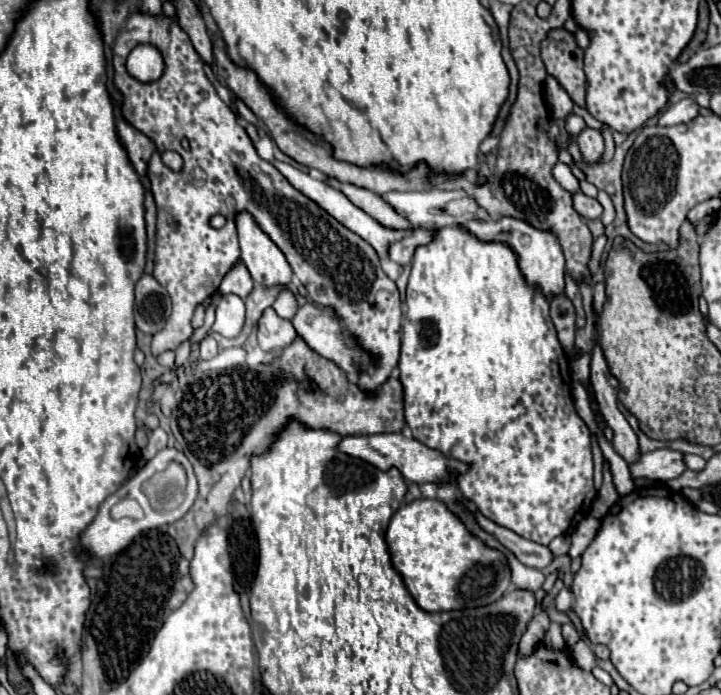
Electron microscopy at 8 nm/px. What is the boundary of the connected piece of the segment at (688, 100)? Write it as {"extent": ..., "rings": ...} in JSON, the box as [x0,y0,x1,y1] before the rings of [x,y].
{"extent":[658,97,698,125],"rings":[[[684,97],[678,103],[670,105],[666,111],[660,113],[658,125],[678,125],[678,123],[690,123],[694,117],[698,117],[698,103],[692,97]]]}

